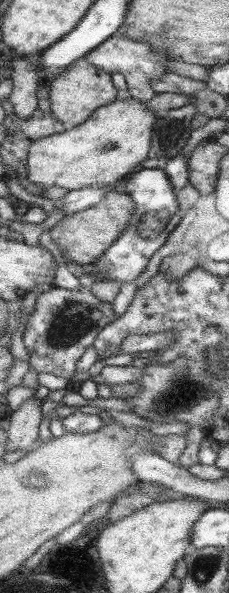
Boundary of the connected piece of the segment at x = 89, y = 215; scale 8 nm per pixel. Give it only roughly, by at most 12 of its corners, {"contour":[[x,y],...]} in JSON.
{"contour":[[106,187],[95,206],[50,230],[79,265],[95,262],[128,228],[132,198]]}

